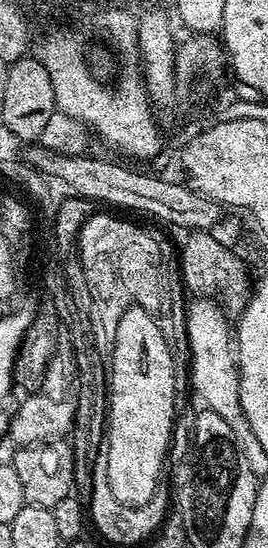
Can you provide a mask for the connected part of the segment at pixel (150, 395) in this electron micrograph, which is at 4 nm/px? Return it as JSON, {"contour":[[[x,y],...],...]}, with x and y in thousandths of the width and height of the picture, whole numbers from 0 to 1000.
{"contour":[[[485,558],[485,564],[440,584],[440,593],[425,599],[425,635],[418,628],[418,668],[410,670],[410,743],[403,746],[403,808],[388,818],[388,838],[403,858],[403,881],[418,885],[418,901],[444,916],[463,916],[463,923],[537,923],[567,901],[597,889],[590,876],[604,869],[604,852],[619,847],[619,823],[634,818],[634,794],[649,788],[649,670],[642,668],[642,646],[627,639],[627,624],[612,624],[604,608],[608,593],[586,584],[571,584],[537,564],[511,558]]]}

